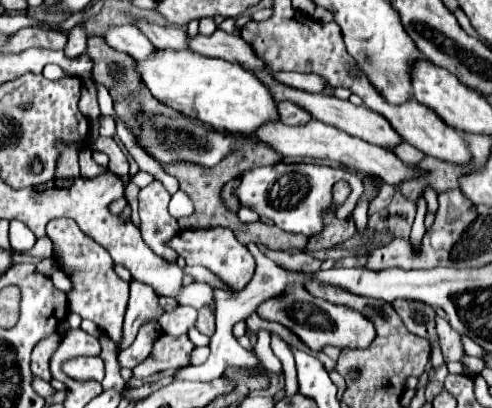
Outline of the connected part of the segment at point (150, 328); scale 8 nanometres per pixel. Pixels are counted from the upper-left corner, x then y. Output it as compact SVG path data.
M155 321L143 323L141 329L139 329L139 333L137 333L137 339L133 341L133 345L131 345L127 351L121 351L121 353L119 353L119 357L117 357L119 365L133 369L133 367L137 367L139 363L143 363L143 361L151 355L153 345L155 345L155 341L161 337L161 333L163 333L163 331L161 331L159 323L155 323Z

